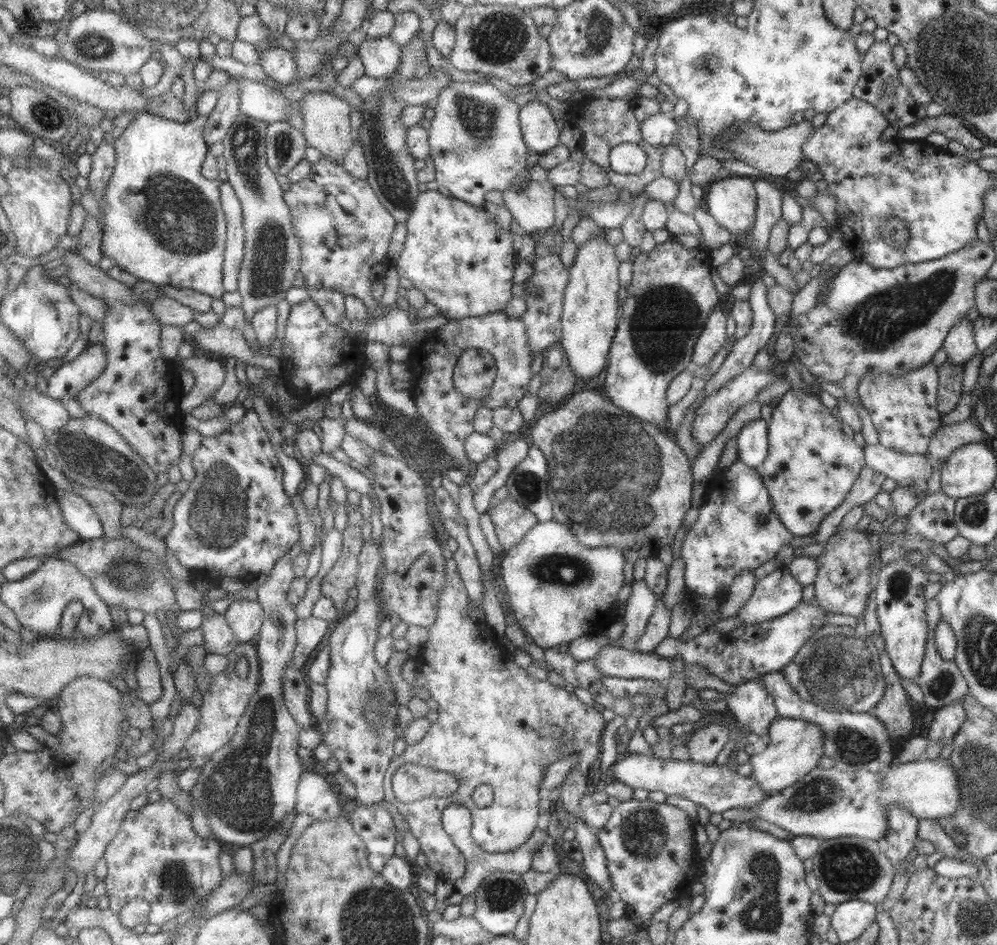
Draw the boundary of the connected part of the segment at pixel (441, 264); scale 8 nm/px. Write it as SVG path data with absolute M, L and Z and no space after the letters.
M442 189L423 191L406 225L406 247L395 268L401 278L409 279L414 288L423 292L425 299L436 305L441 314L455 320L486 316L506 309L514 297L511 290L515 286L513 276L517 268L516 240L513 240L515 229L509 232L501 228L484 206L459 200Z

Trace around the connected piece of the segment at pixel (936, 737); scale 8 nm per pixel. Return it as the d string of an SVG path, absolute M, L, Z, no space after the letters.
M956 700L934 711L932 722L928 728L927 738L939 743L942 748L950 744L957 729L963 724L966 714L962 700Z

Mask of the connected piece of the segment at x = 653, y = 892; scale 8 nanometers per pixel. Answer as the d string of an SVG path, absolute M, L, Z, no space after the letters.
M631 799L619 802L612 808L610 818L601 826L596 837L605 853L609 882L614 898L625 903L625 917L631 923L645 928L650 924L651 913L663 902L684 899L691 892L691 886L697 880L697 847L694 840L695 823L679 808L664 803L655 803L649 799L639 802Z

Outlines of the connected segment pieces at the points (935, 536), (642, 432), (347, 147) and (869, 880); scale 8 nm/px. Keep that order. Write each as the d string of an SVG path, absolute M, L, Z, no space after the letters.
M941 491L930 493L922 498L907 514L903 530L903 542L900 544L904 552L901 558L887 562L876 574L873 598L876 603L875 614L880 624L880 633L884 647L894 671L903 679L916 680L927 640L928 626L925 618L925 596L923 592L927 581L928 554L933 554L929 544L947 544L958 535L954 523L954 502Z
M584 387L578 389L569 400L558 405L555 410L545 413L532 424L530 432L532 444L539 446L543 450L549 462L549 474L551 476L549 494L554 504L554 519L571 526L583 545L587 547L615 545L620 551L626 552L626 555L630 556L628 561L634 564L637 558L645 559L648 557L651 547L658 549L672 542L675 532L679 530L683 515L690 507L692 479L689 459L683 454L684 450L676 443L671 433L662 433L656 429L656 426L635 418L629 412L625 412L624 409L617 408L606 397L603 398L603 396L599 396L599 394L591 392L591 390L585 390Z
M321 87L313 92L307 92L301 100L303 103L301 110L305 122L304 135L308 140L308 146L318 149L323 157L344 164L349 151L356 146L357 137L351 126L349 102L345 97L339 97Z
M857 837L822 840L811 861L812 874L819 881L817 892L826 904L836 905L855 899L876 905L885 898L893 882L893 866L879 850L877 841Z

